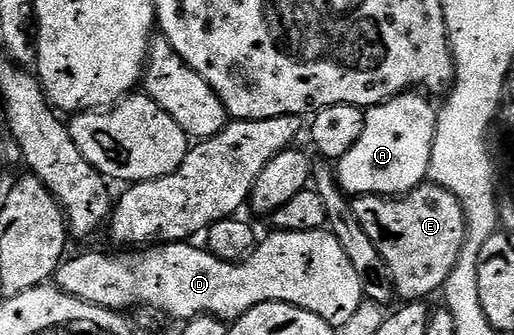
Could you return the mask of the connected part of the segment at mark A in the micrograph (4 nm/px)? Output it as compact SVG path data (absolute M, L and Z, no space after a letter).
M409 89L403 95L395 95L393 99L387 99L377 107L370 107L364 111L362 137L358 137L354 149L350 149L350 153L340 158L335 168L336 177L340 180L340 187L344 192L352 197L357 195L399 197L408 194L428 179L438 114L437 108L435 106L432 108L428 102L430 99L427 94Z

